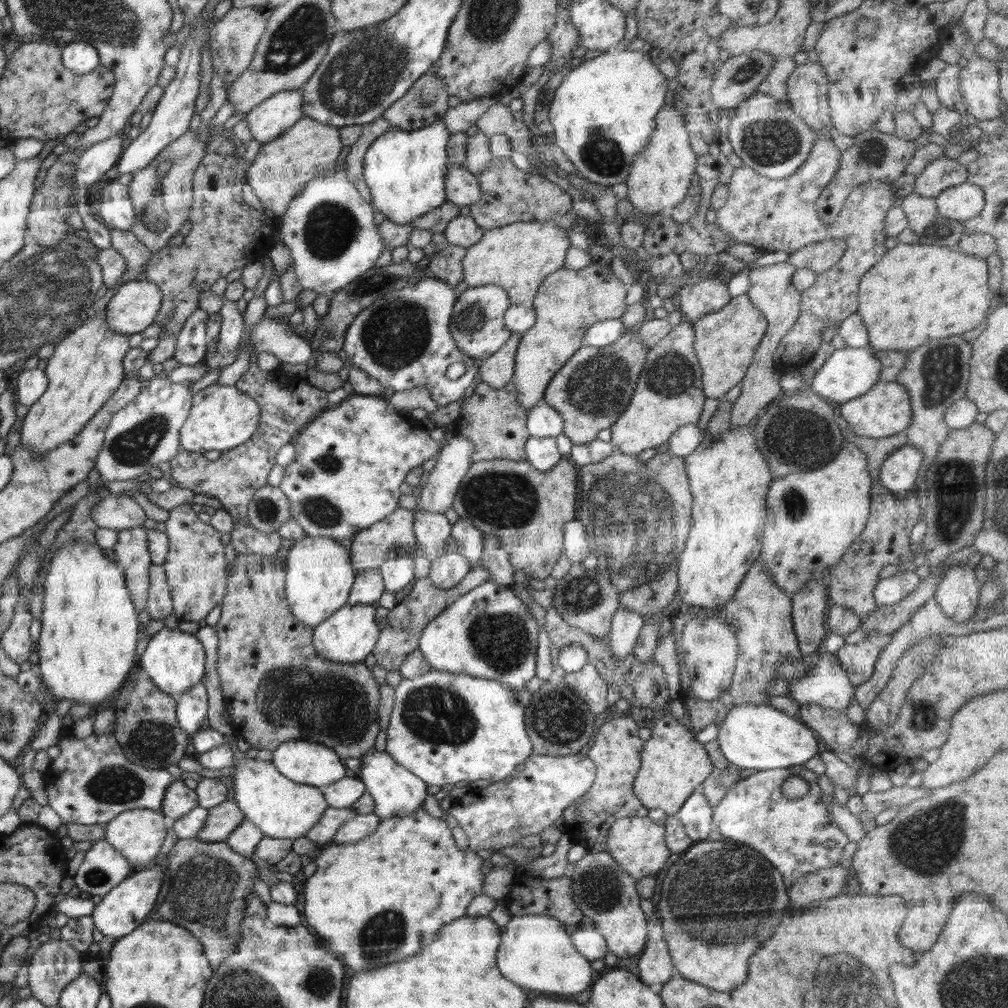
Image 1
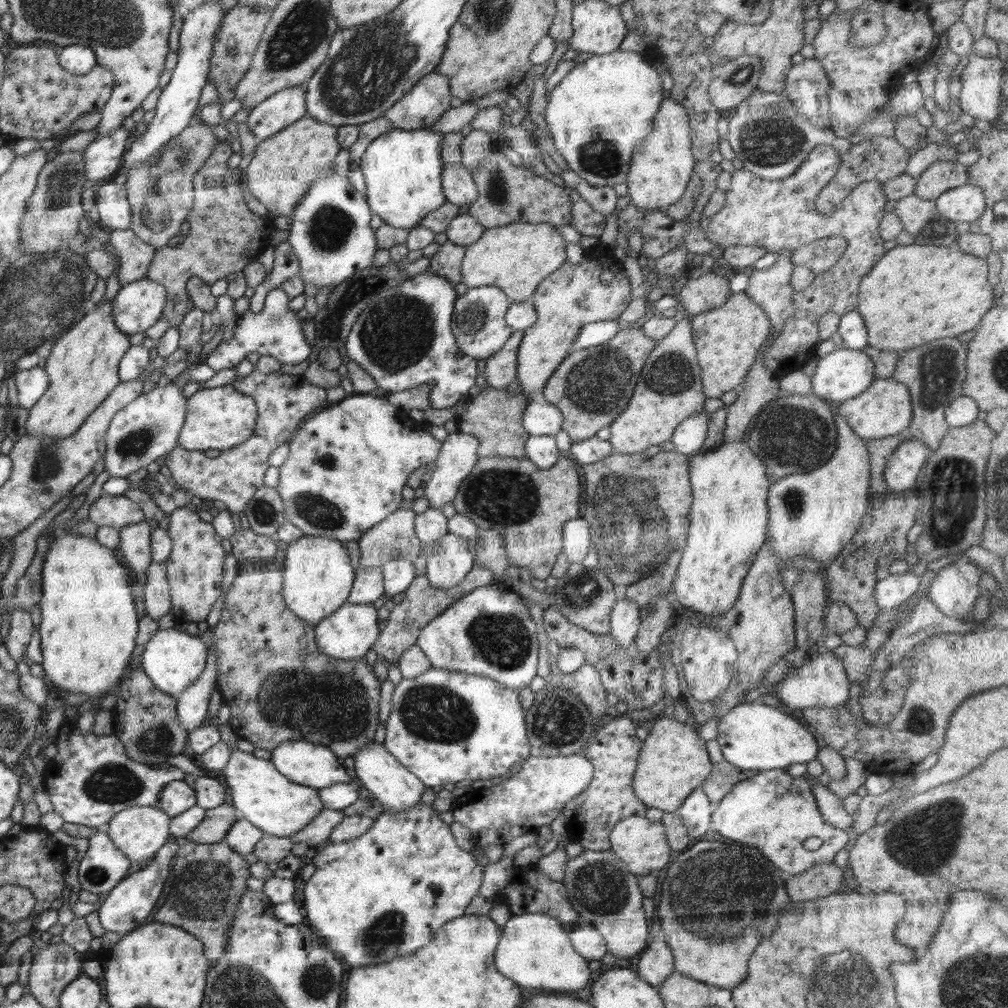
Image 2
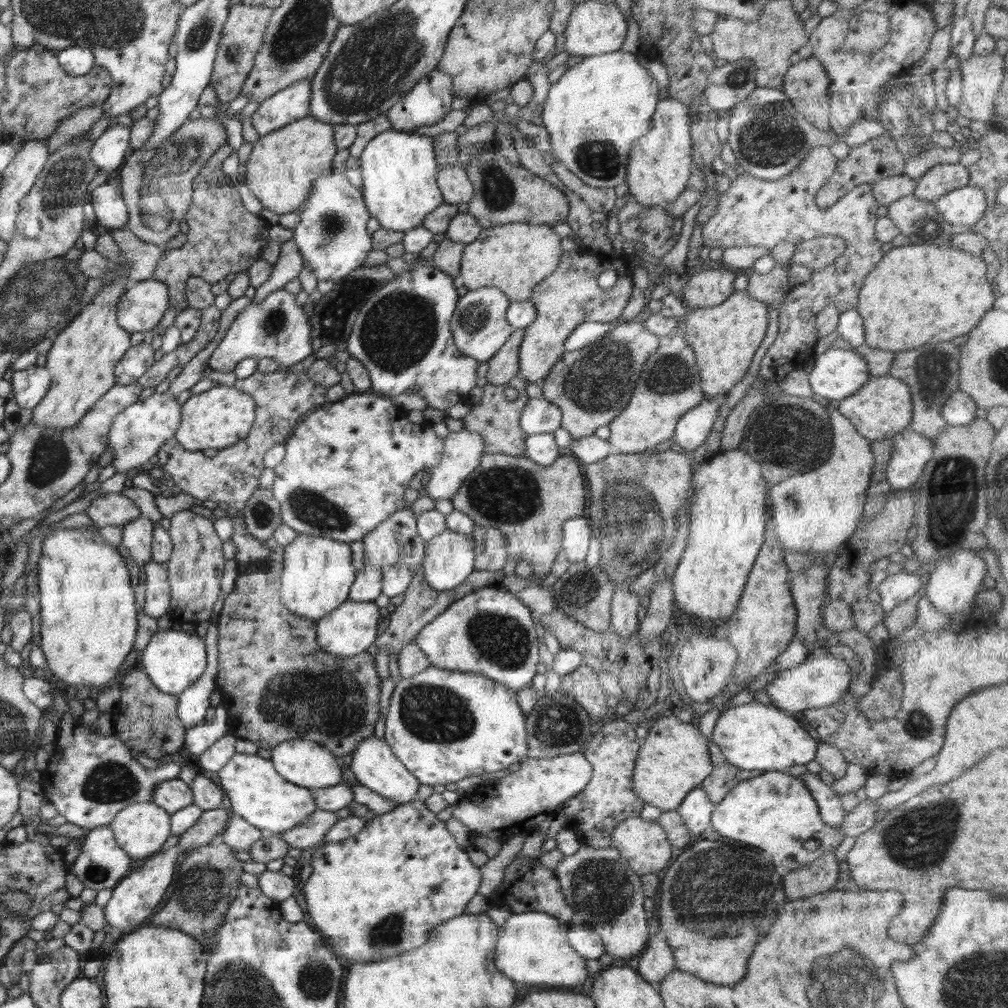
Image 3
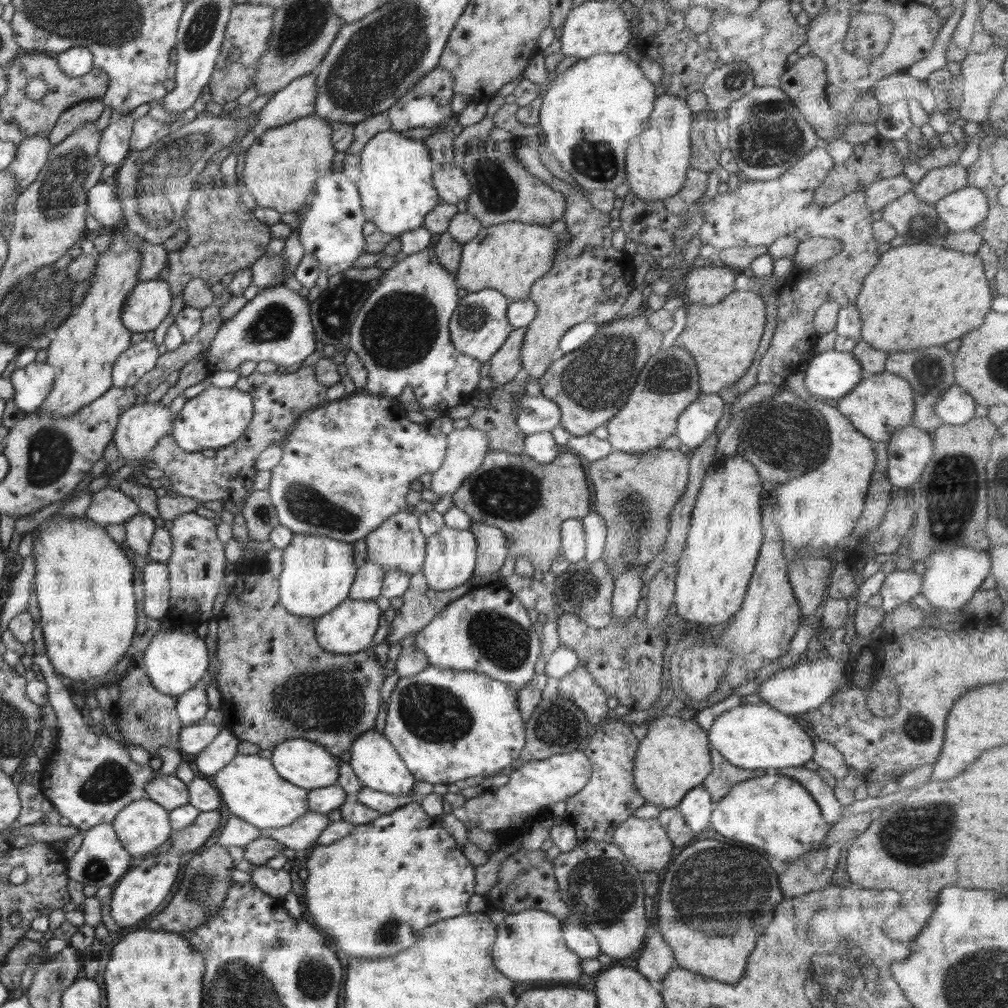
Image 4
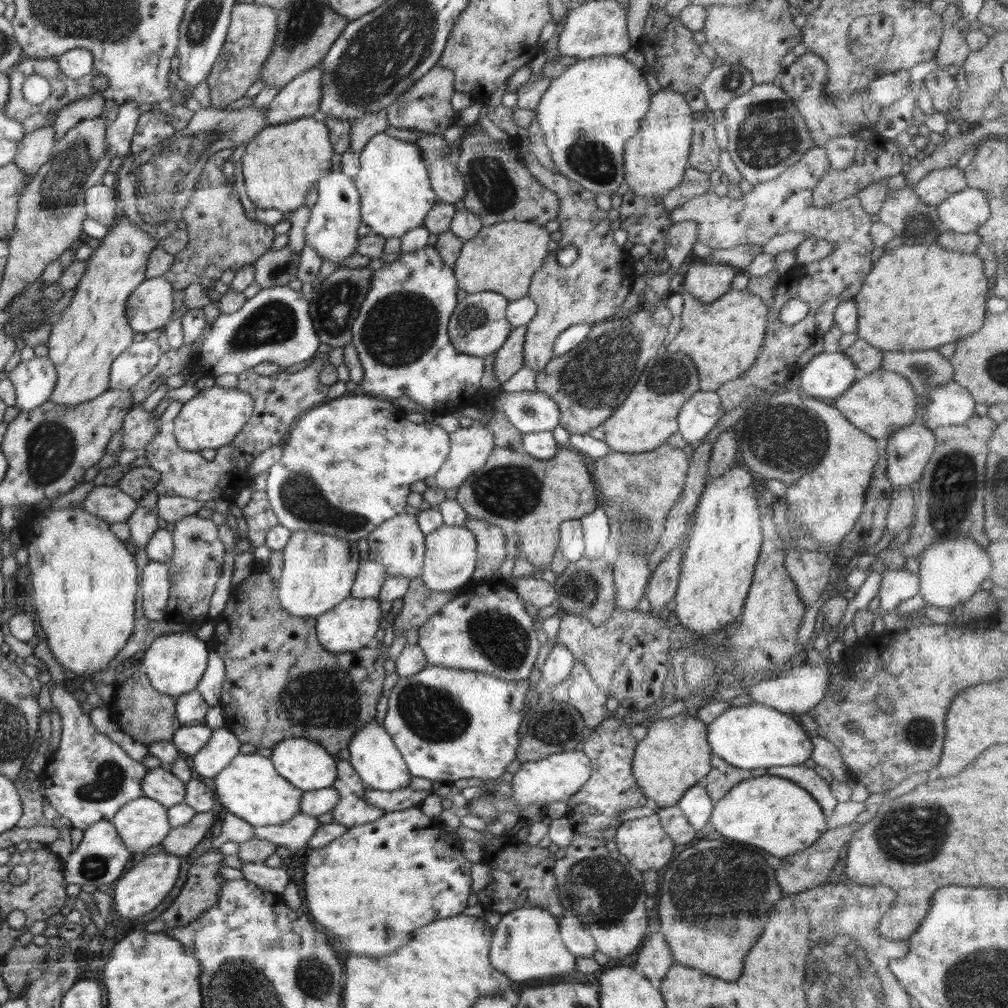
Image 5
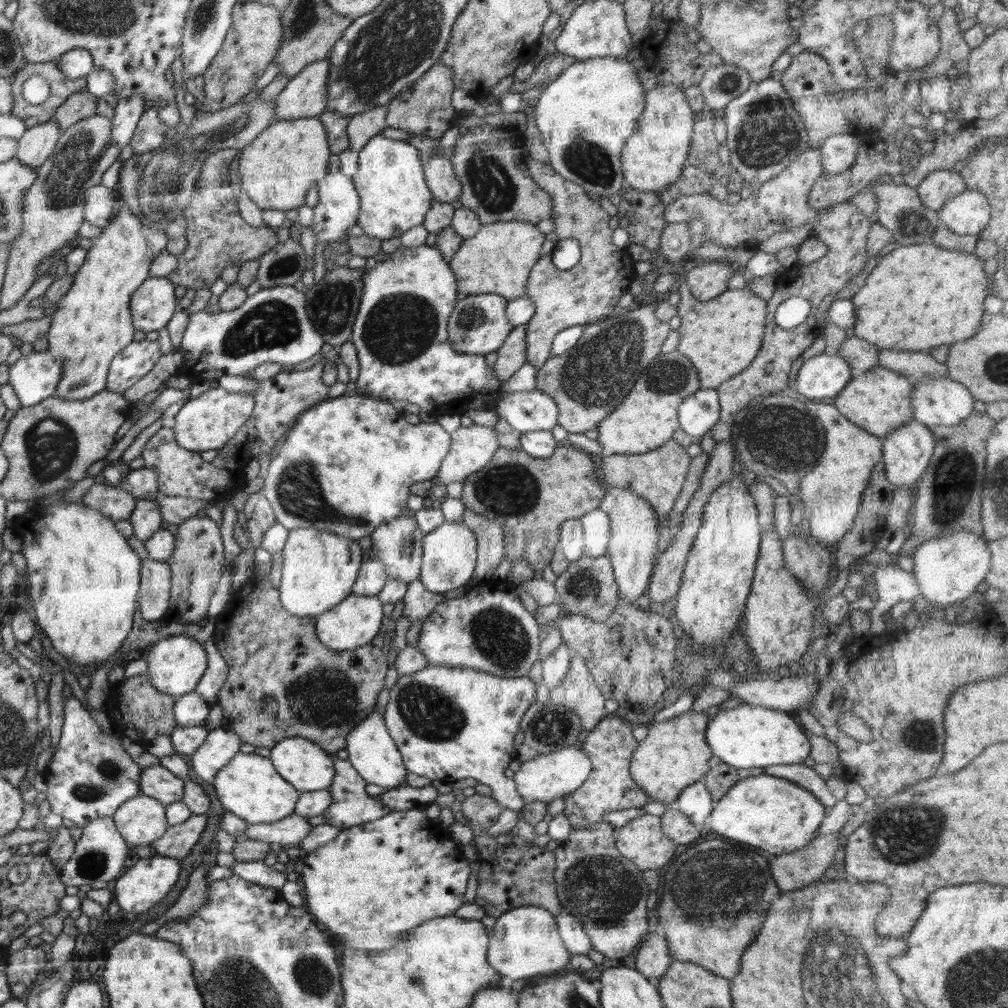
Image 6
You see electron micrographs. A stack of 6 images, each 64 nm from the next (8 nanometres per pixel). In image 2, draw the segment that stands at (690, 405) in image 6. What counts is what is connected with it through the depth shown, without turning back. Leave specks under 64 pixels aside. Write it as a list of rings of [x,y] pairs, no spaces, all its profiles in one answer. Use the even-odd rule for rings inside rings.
[[[704,409],[679,422],[670,440],[676,448],[674,451],[687,456],[698,451],[706,440],[708,423],[709,416]]]

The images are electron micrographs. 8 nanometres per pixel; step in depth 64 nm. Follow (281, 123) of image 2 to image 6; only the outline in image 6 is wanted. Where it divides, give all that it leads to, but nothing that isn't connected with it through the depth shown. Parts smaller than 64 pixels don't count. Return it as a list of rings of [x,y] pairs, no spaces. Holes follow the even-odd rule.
[[[330,59],[311,62],[275,98],[276,121],[318,117],[329,102]]]

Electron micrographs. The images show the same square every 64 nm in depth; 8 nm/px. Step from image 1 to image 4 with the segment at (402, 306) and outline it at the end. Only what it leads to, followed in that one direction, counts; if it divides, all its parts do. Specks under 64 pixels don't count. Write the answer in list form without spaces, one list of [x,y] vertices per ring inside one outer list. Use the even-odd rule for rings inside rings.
[[[427,248],[408,255],[383,272],[378,286],[361,306],[350,332],[350,350],[368,373],[364,390],[372,395],[397,399],[406,388],[412,388],[422,408],[435,409],[446,415],[450,408],[482,400],[478,382],[481,380],[480,367],[483,363],[462,355],[451,342],[449,322],[460,299],[457,289],[455,274],[438,262],[435,251]]]

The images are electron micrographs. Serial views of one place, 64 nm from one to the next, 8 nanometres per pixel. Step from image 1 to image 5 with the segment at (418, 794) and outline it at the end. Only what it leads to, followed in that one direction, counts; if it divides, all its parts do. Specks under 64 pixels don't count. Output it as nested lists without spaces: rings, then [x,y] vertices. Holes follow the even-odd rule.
[[[375,718],[368,721],[350,739],[348,750],[352,768],[367,786],[385,791],[395,791],[409,786],[412,775],[407,764],[383,724],[378,723]]]

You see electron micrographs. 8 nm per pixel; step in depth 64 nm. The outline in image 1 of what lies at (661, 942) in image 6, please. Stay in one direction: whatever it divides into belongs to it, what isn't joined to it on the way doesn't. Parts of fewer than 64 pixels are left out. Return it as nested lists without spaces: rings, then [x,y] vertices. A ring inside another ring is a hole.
[[[665,942],[646,943],[638,963],[640,979],[655,994],[672,978],[673,960],[666,946]]]

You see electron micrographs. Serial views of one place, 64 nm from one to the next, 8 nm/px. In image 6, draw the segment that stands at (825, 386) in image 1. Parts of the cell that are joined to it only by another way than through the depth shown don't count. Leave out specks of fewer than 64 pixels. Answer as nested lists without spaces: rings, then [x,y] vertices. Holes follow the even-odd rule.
[[[823,353],[797,363],[790,391],[799,398],[834,398],[852,377],[850,365],[842,357]]]

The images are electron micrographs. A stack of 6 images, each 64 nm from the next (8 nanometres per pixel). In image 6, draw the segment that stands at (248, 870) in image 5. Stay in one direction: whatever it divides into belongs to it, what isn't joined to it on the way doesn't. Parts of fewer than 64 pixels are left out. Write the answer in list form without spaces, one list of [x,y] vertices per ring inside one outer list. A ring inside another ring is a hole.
[[[263,860],[250,862],[235,861],[233,864],[230,864],[229,868],[239,878],[265,887],[272,887],[273,889],[281,889],[289,881],[288,876],[276,868],[266,865]]]

